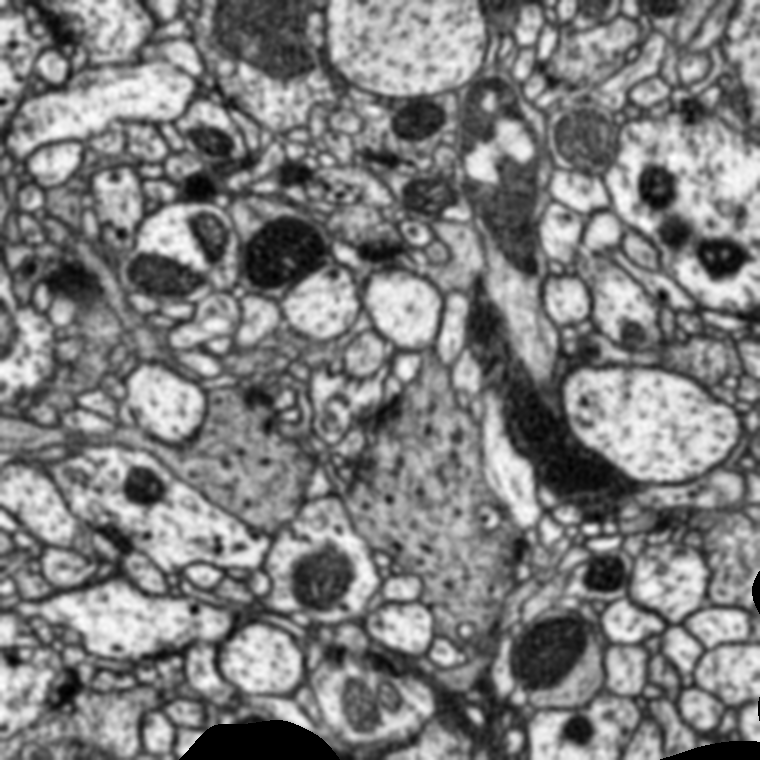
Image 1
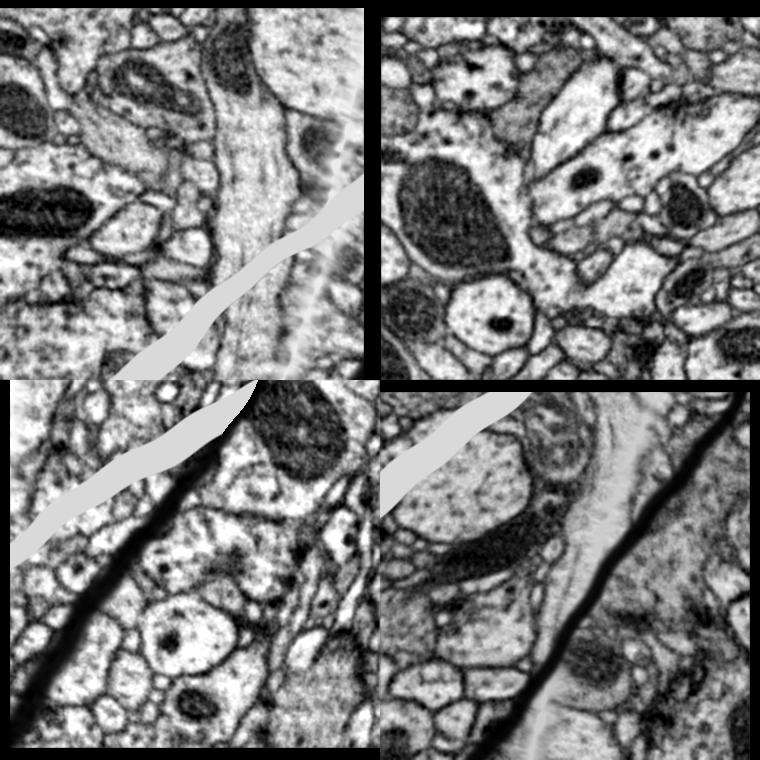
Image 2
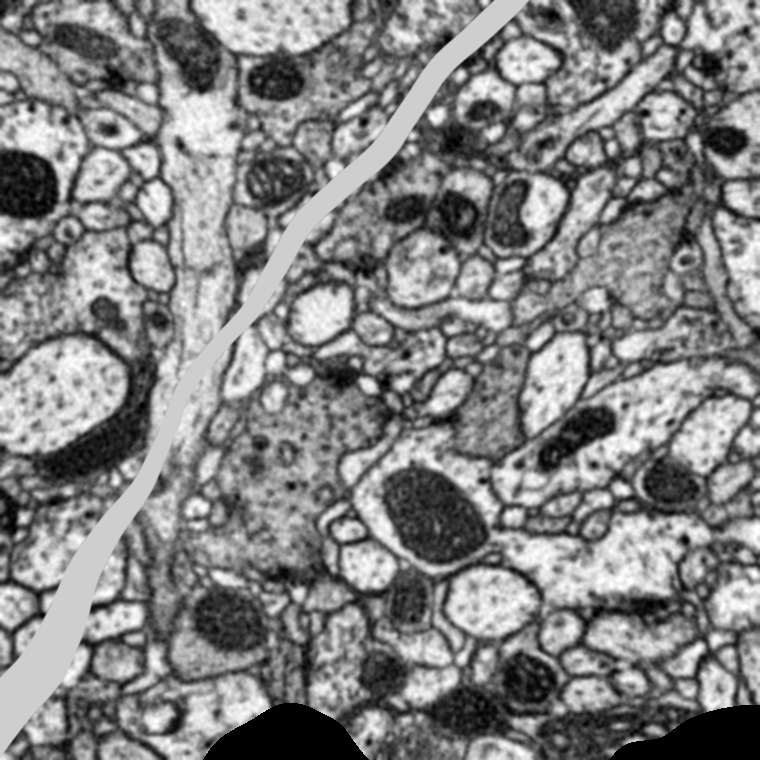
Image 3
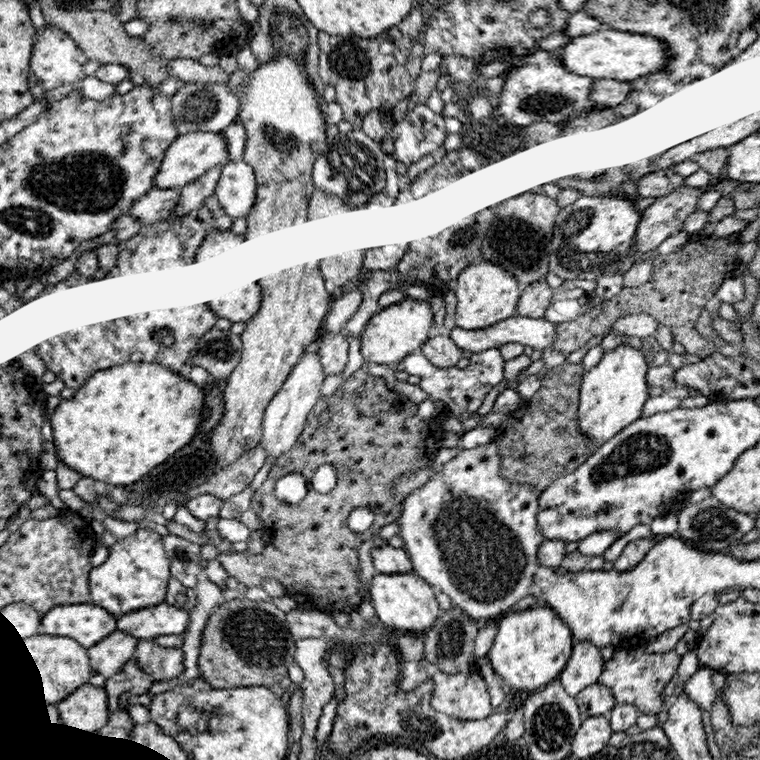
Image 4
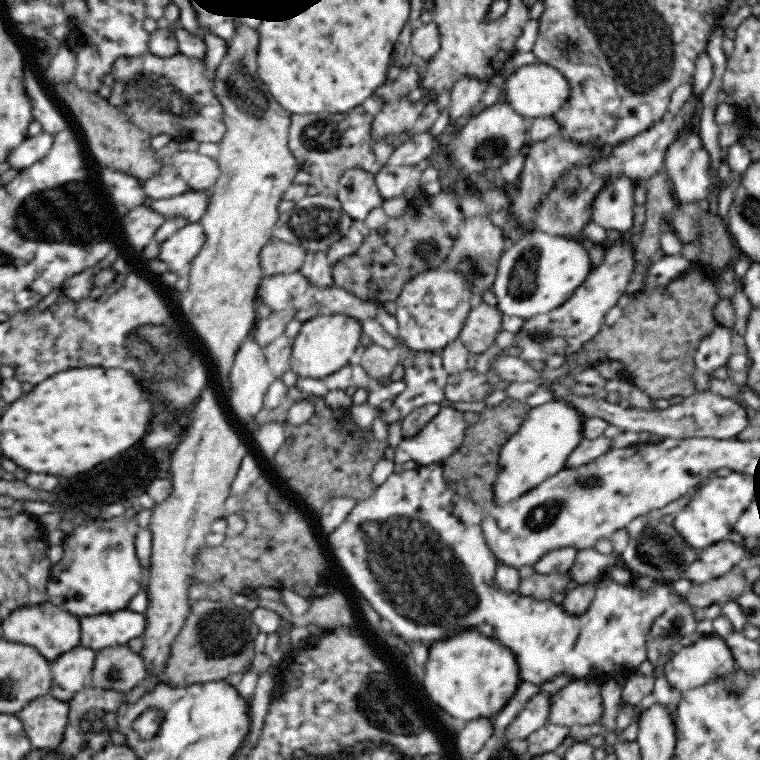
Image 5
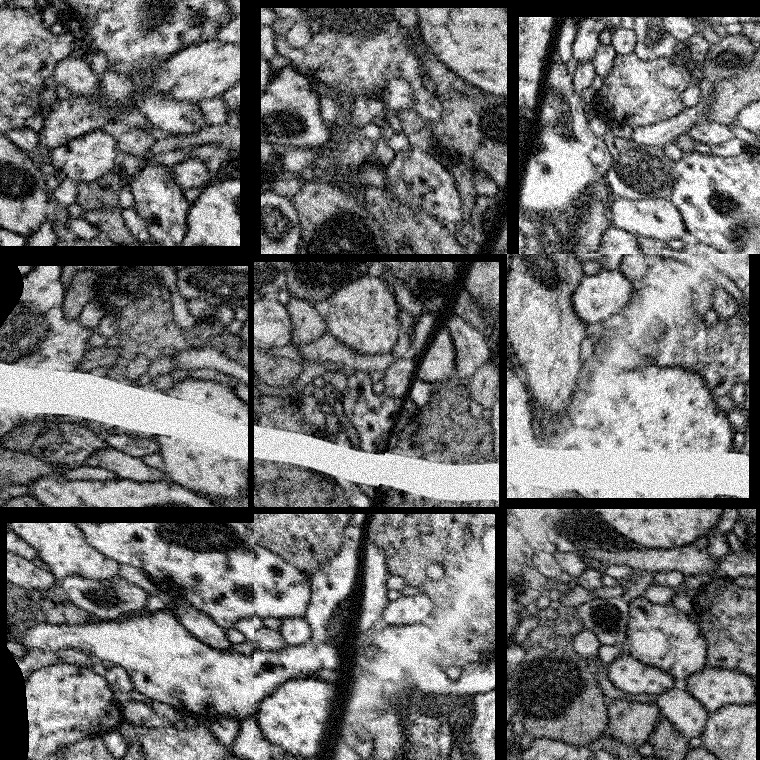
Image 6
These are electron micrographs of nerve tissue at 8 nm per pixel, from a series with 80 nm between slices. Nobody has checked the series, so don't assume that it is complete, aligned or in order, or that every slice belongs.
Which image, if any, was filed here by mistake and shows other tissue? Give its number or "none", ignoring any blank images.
none

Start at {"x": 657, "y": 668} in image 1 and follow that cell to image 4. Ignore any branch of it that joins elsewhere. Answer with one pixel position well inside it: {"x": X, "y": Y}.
{"x": 134, "y": 681}

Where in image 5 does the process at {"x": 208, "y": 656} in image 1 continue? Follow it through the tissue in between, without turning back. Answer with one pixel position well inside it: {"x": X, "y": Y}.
{"x": 536, "y": 713}

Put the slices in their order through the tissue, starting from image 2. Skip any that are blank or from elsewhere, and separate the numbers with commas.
2, 5, 3, 4, 6, 1

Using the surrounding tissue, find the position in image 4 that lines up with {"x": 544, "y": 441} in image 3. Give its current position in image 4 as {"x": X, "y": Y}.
{"x": 594, "y": 465}

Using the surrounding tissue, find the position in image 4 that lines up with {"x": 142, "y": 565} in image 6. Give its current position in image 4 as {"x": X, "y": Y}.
{"x": 686, "y": 491}

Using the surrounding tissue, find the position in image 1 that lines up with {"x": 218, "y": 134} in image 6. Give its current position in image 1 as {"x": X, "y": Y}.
{"x": 183, "y": 158}

